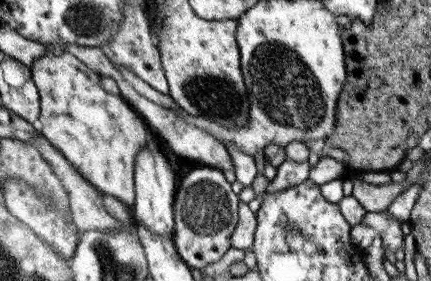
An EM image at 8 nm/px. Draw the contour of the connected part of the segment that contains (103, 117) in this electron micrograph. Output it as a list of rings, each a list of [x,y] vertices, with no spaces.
[[[65,51],[39,56],[30,67],[31,79],[39,94],[38,128],[93,187],[103,195],[111,195],[132,209],[135,201],[133,168],[135,156],[146,144],[147,126],[121,95],[110,94],[102,88],[100,75],[89,69],[78,57]]]

